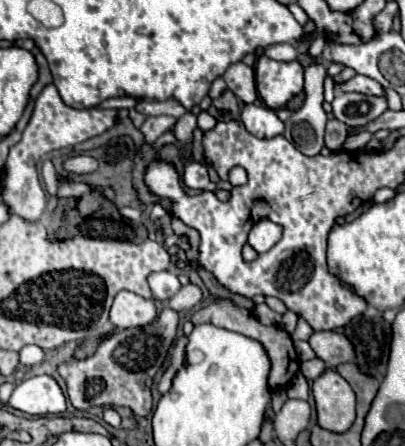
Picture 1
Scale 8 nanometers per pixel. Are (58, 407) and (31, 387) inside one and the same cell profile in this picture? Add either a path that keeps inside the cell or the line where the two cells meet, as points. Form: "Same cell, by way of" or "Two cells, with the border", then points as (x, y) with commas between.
Same cell, by way of (44, 400)

